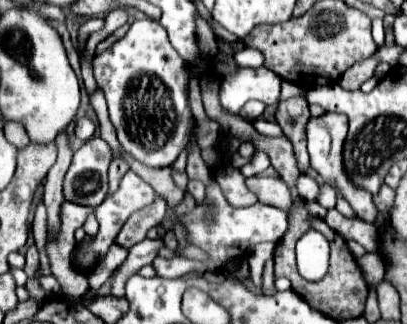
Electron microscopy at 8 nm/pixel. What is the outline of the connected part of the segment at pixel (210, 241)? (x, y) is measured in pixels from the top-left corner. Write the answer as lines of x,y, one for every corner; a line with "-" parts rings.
216,179
210,181
210,185
206,185
206,197
200,205
196,205
190,213
178,217
168,217
168,221
172,221
174,225
182,227
186,233
188,243
200,247
206,255
208,261
196,261
196,259
186,259
186,257
172,257
168,261
154,261
154,269
160,277
180,277
188,271
222,271
228,263
232,263
234,259
244,257
250,247
264,243
264,241
278,241
286,229
288,229
288,221
290,219
290,209
280,209
280,207
272,207
272,205
252,205
246,209
236,209
232,207
226,197
222,195
220,185
216,183

